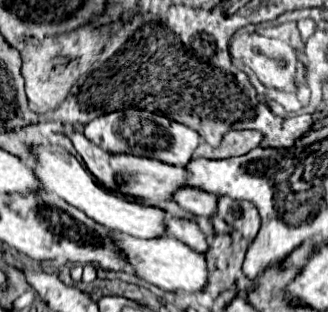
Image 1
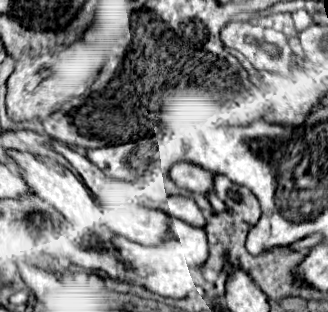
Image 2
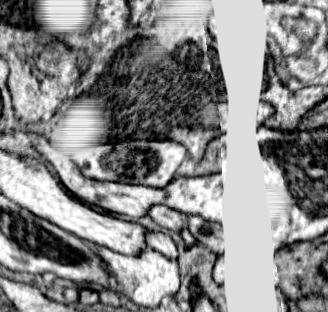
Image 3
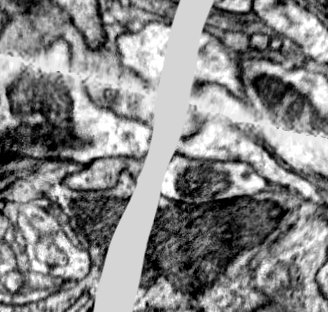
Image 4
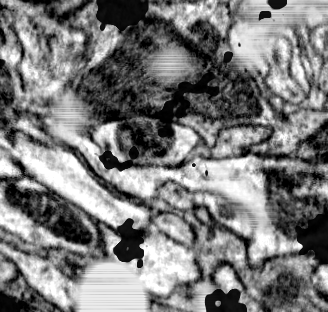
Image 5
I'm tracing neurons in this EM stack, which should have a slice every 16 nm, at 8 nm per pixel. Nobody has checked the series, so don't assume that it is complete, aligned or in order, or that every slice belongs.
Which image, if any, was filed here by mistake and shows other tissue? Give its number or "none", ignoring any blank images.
none

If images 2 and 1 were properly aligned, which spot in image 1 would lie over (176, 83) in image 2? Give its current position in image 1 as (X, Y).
(178, 93)

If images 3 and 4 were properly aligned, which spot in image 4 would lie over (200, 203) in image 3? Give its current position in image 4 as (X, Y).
(118, 128)

